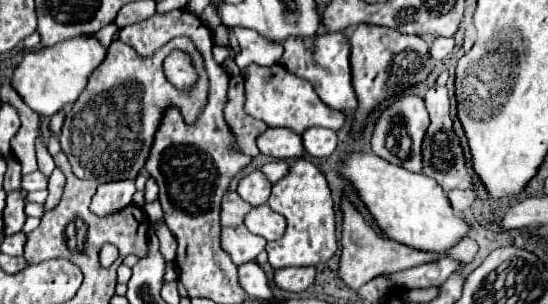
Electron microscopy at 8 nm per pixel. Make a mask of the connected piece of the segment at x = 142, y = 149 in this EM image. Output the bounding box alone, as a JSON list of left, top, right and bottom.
[61,38,179,180]

